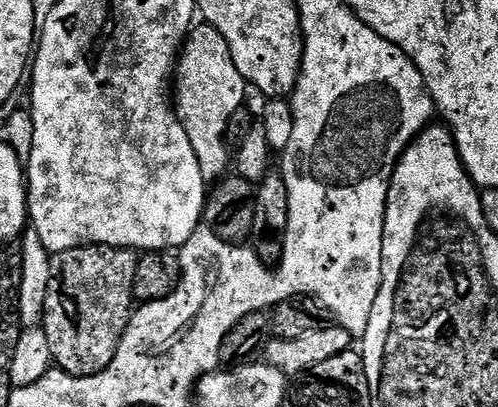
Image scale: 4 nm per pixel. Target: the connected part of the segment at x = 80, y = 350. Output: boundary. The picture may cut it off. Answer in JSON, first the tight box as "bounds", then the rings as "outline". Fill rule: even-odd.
{"bounds":[61,245,140,372],"outline":[[[92,245],[64,251],[61,259],[63,259],[63,315],[71,326],[71,332],[64,337],[63,343],[67,346],[68,353],[79,362],[80,372],[103,371],[114,361],[119,343],[122,342],[123,335],[131,324],[133,308],[136,306],[137,280],[140,278],[140,256],[131,249],[104,249]]]}

